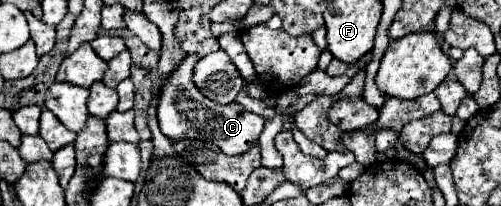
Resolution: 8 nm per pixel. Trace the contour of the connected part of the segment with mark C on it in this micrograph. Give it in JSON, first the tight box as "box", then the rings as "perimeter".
{"box":[156,53,264,155],"perimeter":[[[188,53],[180,65],[176,67],[176,71],[172,71],[168,75],[168,79],[162,85],[162,91],[158,95],[158,107],[156,107],[156,117],[158,117],[158,125],[160,131],[168,137],[168,139],[202,139],[202,141],[214,141],[226,155],[240,155],[246,153],[248,147],[258,139],[262,127],[264,127],[264,119],[260,115],[254,115],[250,111],[246,111],[242,105],[238,103],[230,103],[230,105],[220,105],[214,103],[210,99],[206,99],[194,85],[192,81],[192,73],[196,63],[200,61],[200,55]]]}

